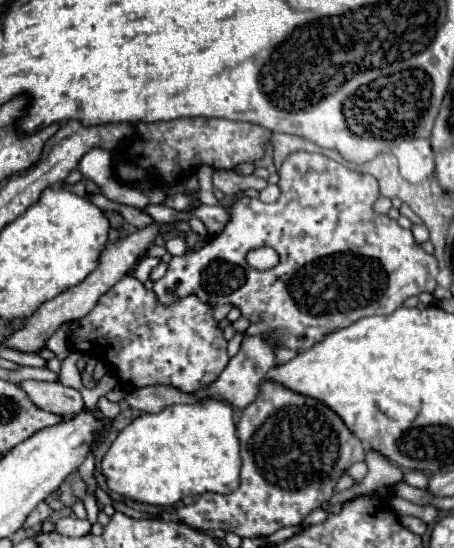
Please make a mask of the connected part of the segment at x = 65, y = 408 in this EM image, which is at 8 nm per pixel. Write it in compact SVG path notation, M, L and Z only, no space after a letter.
M27 380L27 382L21 382L19 386L29 394L33 404L39 406L41 410L59 414L63 418L75 418L79 412L85 410L79 390L63 386L61 382Z

